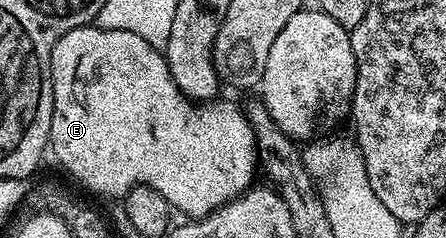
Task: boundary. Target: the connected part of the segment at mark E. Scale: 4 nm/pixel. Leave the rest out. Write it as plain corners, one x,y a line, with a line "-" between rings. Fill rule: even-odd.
98,26
69,30
69,34
61,37
51,51
51,85
53,86
55,109
51,119
50,155
53,154
59,159
60,166
77,183
84,184
89,191
96,192
99,196
122,198
127,195
130,188
137,184
144,184
157,190
157,194
161,194
161,198
165,198
165,202
169,202
176,213
184,212
184,217
198,218
215,212
218,208
228,204
230,200
236,200
256,183
255,172
257,173
259,152
255,148
255,135
251,124
247,121
246,111
242,107
238,108
231,100
223,100
224,98
216,98
210,102
188,100
173,82
166,55
160,49
149,46
149,42
145,42
145,38
141,38
129,30
109,30

